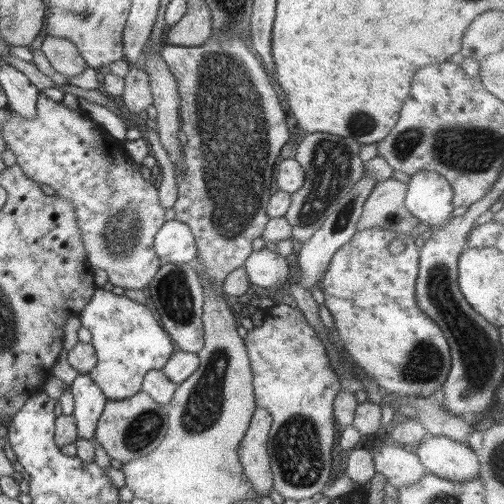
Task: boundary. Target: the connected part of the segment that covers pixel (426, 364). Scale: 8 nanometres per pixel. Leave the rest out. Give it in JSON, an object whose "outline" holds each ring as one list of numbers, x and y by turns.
{"outline":[[372,227,356,230,348,243,340,246,334,253,322,279,324,286,324,306,330,310,339,340,354,362,360,366,370,379,374,379,388,393,396,396,430,397,443,388,451,369,449,344,440,327,416,304,416,281,419,273,420,253,416,247,415,236,406,233,399,238,405,244,402,254,392,254,388,250,390,242,398,233]]}

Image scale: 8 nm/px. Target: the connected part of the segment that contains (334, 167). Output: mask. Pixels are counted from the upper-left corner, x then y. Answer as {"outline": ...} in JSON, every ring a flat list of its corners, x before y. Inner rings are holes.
{"outline":[[326,132,308,133,297,148,295,159,304,169,306,182,302,188,291,195,291,203,285,214,292,227,292,236,304,243,310,240,324,223,326,216,333,210,331,204,352,190,352,186,362,178,363,164,358,154,361,144,354,138,344,138]]}

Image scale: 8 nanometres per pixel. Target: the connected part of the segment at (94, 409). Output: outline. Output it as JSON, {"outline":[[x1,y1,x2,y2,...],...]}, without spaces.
{"outline":[[88,373,77,375,69,386,74,396,74,413,71,416,75,421,77,436,90,441,94,438,107,399]]}

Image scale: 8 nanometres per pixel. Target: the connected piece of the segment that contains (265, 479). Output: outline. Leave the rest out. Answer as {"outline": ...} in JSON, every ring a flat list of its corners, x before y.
{"outline":[[258,407,237,451,244,475,260,496,268,496,273,489,273,473,267,449,270,422,270,414]]}

